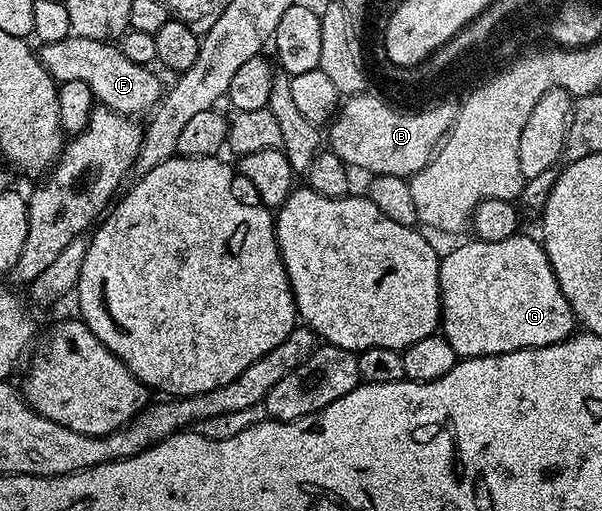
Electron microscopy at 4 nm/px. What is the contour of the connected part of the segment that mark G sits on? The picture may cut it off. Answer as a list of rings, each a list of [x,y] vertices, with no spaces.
[[[515,234],[500,242],[482,241],[477,238],[470,239],[469,244],[460,244],[453,252],[444,252],[440,261],[440,327],[439,331],[454,346],[457,357],[493,356],[494,354],[506,354],[514,350],[526,350],[527,348],[541,348],[557,344],[567,340],[577,331],[578,321],[572,313],[570,302],[566,302],[566,294],[562,294],[562,286],[550,266],[550,258],[544,253],[543,243],[539,239],[531,240],[523,234]]]

